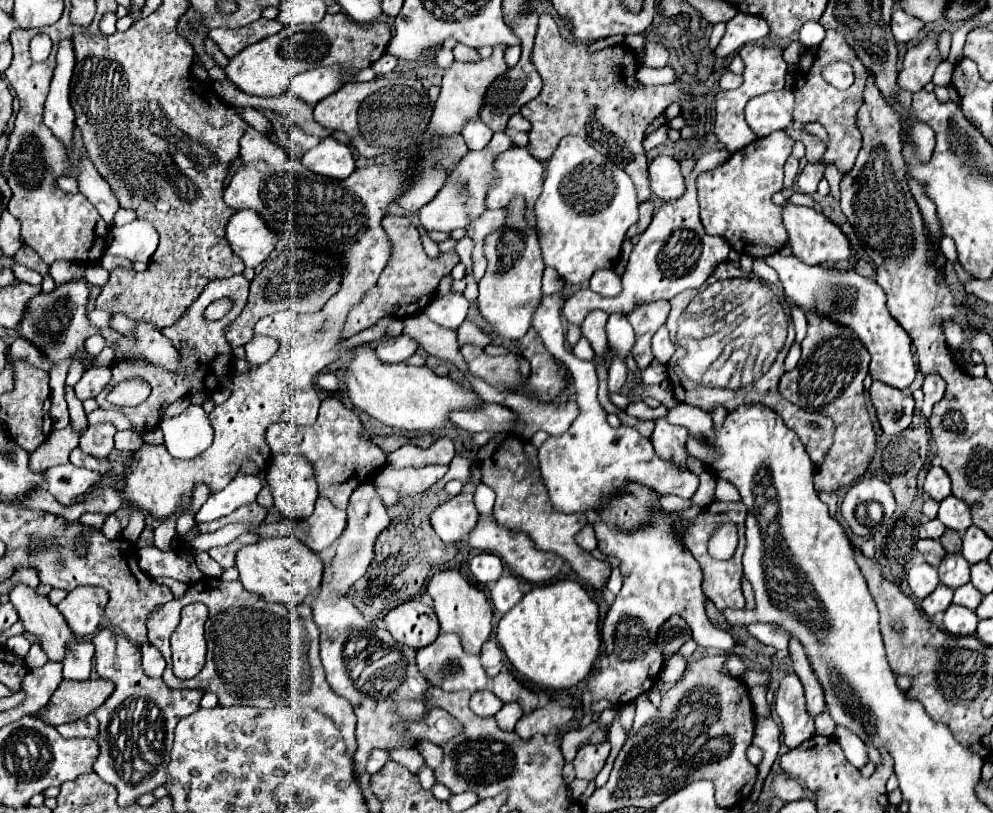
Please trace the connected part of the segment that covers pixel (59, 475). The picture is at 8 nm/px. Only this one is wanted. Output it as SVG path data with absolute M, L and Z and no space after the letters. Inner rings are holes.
M71 463L57 465L45 470L47 491L63 505L73 503L73 499L85 495L93 485L99 483L99 473L89 469L79 469Z

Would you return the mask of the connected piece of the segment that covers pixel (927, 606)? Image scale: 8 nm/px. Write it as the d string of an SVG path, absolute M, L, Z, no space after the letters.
M939 585L929 597L925 597L921 601L921 609L925 611L927 617L937 617L941 615L949 605L951 605L951 599L953 599L953 589L945 587L945 585Z

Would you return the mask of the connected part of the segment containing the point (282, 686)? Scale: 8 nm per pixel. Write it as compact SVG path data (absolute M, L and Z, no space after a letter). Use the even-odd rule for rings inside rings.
M209 579L209 581L201 581L201 583L193 583L189 587L189 591L185 593L183 599L173 603L167 603L163 607L157 607L149 619L147 619L147 637L149 643L155 645L165 661L167 661L167 669L163 673L163 681L173 687L173 689L207 689L211 693L215 693L219 697L221 705L253 705L253 707L279 707L285 705L289 701L307 701L305 705L319 709L321 713L325 713L327 717L331 717L335 721L335 725L341 729L345 743L349 745L349 755L353 757L357 743L355 743L355 713L351 703L345 697L339 697L327 683L325 679L325 671L319 659L319 629L315 629L311 619L301 619L299 615L291 613L285 605L281 603L267 603L263 597L249 593L243 589L243 585L239 581L227 583L221 579ZM189 603L205 603L209 607L209 619L207 619L207 629L205 629L205 637L207 637L207 663L205 667L199 671L199 675L195 675L193 679L179 679L175 677L173 669L171 669L171 651L169 651L169 637L177 627L177 619L179 613L185 605Z

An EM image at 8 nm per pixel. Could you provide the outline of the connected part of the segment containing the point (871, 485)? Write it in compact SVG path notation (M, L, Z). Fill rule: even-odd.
M865 477L865 479L857 481L855 485L851 485L851 489L847 491L847 495L841 503L841 515L843 515L843 521L849 525L849 529L861 537L869 537L873 533L873 529L859 525L859 521L855 517L855 509L859 503L869 503L869 501L879 501L885 509L885 517L891 517L895 511L895 499L885 481L881 481L877 477Z

